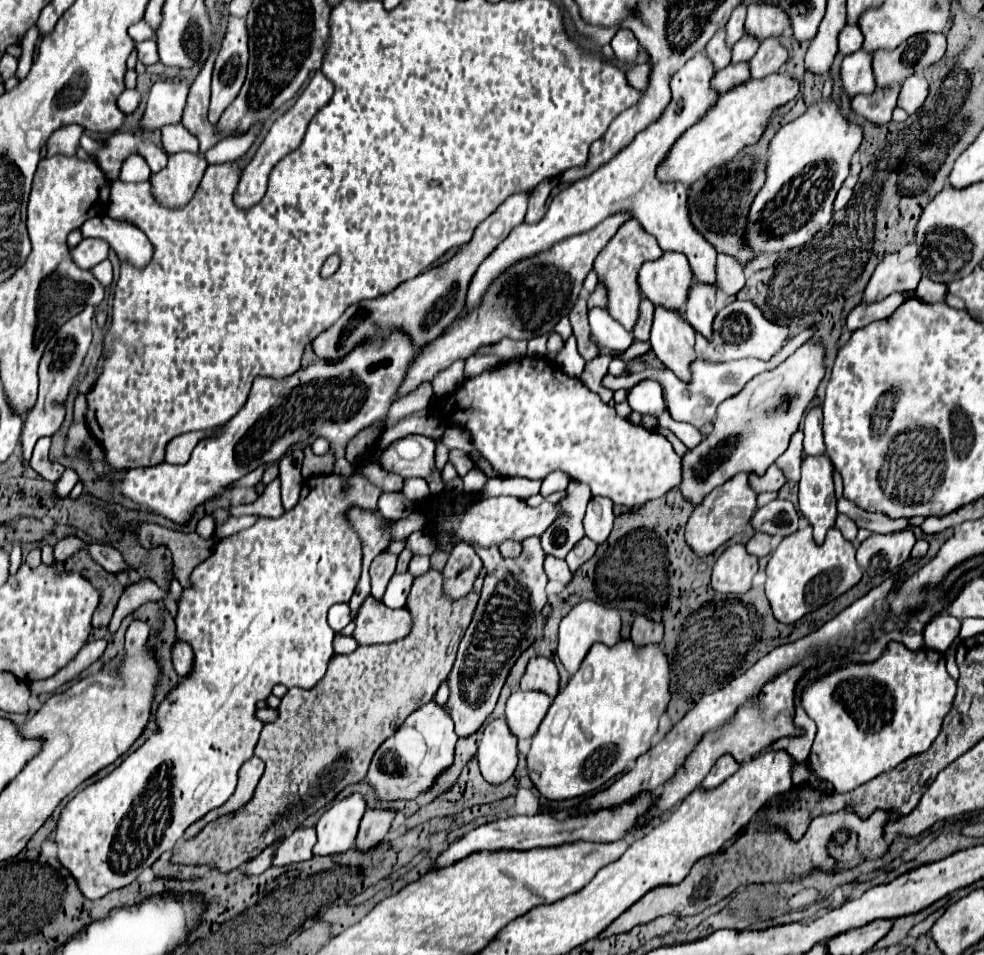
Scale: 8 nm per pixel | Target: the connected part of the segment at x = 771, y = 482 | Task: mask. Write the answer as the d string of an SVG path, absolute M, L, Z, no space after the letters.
M771 464L769 470L763 476L751 474L749 482L751 482L755 492L777 492L787 482L787 478L785 478L785 474L781 472L781 468L777 464Z

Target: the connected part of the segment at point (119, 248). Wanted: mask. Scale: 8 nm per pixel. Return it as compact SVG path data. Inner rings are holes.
M95 216L81 226L83 238L103 238L117 252L119 260L127 260L135 268L149 264L153 248L147 236L129 222L117 222L109 216Z

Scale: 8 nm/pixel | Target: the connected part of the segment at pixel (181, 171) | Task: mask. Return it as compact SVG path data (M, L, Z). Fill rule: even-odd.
M173 154L165 170L151 176L155 198L169 208L181 208L188 204L195 194L207 162L201 154ZM183 188L191 188L189 194L183 194Z

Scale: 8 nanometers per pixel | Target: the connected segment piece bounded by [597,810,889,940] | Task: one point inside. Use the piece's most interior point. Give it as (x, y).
(756, 854)

